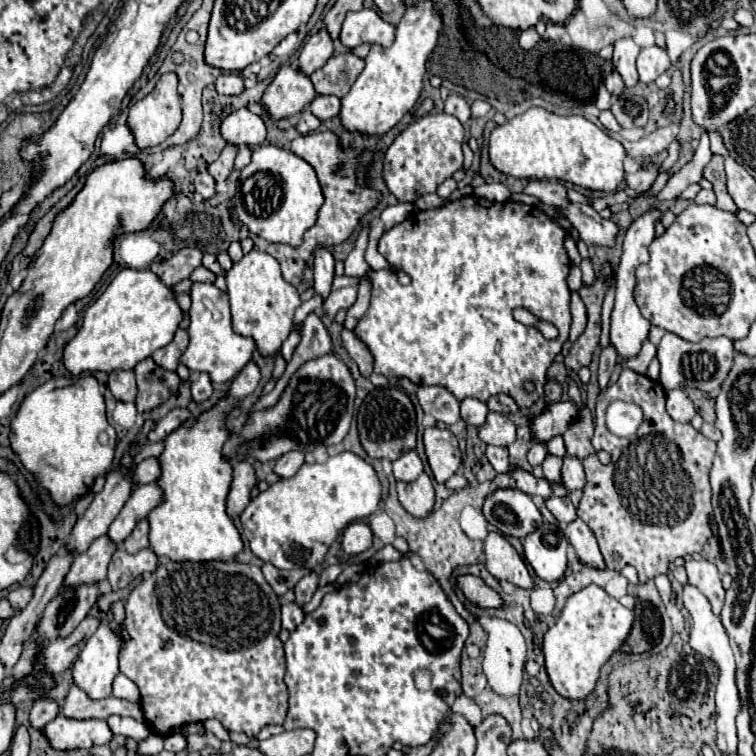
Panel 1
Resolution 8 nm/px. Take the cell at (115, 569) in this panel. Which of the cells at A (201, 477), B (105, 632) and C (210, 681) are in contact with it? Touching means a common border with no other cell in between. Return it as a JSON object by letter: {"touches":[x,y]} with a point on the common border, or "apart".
{"A":{"touches":[155,553]},"B":"apart","C":{"touches":[151,571]}}

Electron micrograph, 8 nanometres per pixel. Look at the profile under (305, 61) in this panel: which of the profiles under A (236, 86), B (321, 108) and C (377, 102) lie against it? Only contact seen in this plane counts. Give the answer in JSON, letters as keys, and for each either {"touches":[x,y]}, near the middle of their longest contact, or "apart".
{"A":"apart","B":"apart","C":"apart"}

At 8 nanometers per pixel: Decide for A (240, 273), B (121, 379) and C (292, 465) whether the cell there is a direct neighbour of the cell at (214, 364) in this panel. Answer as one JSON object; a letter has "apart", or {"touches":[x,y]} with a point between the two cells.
{"A":{"touches":[232,326]},"B":"apart","C":"apart"}

